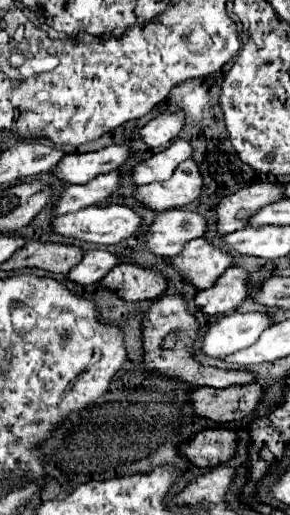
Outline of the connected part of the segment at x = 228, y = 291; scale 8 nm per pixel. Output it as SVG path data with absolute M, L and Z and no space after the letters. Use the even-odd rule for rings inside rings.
M228 267L210 289L198 291L194 295L196 307L210 317L238 309L242 301L248 297L246 281L248 281L248 273L244 269Z

